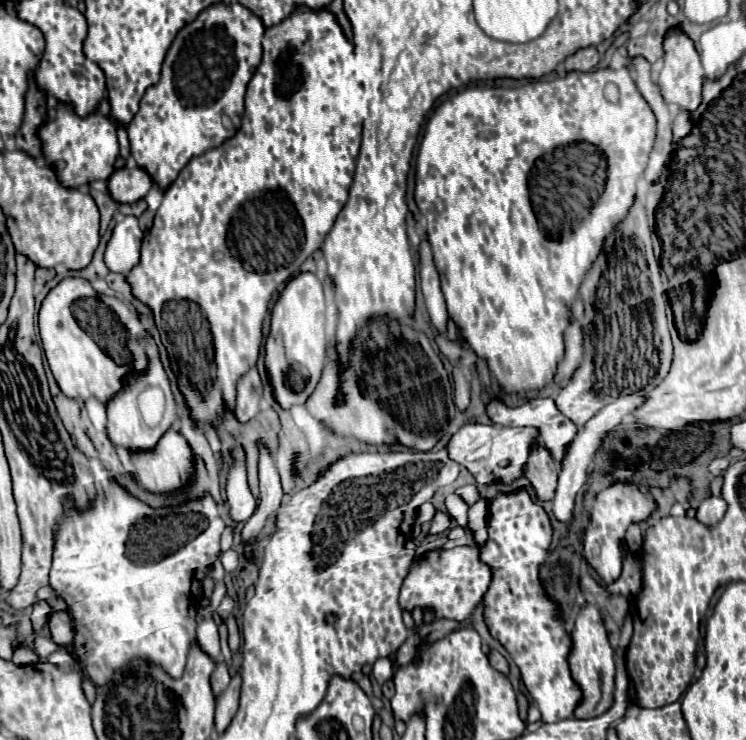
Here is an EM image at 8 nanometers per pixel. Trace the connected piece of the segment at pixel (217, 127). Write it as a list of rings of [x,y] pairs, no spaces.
[[[218,2],[204,8],[194,22],[186,24],[176,34],[162,64],[160,82],[146,90],[144,98],[140,100],[140,110],[128,126],[131,155],[134,156],[136,164],[144,168],[160,188],[170,186],[176,180],[178,172],[190,162],[190,158],[220,146],[224,140],[232,136],[232,132],[228,132],[220,122],[222,110],[234,120],[236,128],[240,126],[244,114],[246,86],[262,58],[262,44],[260,44],[262,36],[264,36],[262,20],[256,14],[252,14],[252,10],[248,10],[238,2],[232,4]]]

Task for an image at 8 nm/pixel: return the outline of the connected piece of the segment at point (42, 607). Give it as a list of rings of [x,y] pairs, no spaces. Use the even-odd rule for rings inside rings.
[[[36,602],[32,606],[32,622],[48,622],[48,616],[50,616],[48,602]]]

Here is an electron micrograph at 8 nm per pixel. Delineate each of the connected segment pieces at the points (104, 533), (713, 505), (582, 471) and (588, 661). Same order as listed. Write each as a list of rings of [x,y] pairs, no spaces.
[[[112,482],[108,494],[98,496],[94,506],[82,514],[72,504],[66,504],[66,518],[60,522],[54,544],[50,586],[68,604],[76,624],[74,654],[86,666],[96,686],[108,684],[114,670],[134,658],[156,658],[156,664],[172,678],[182,676],[190,644],[196,636],[196,610],[202,594],[200,582],[206,578],[210,564],[220,556],[220,534],[224,528],[226,524],[218,516],[218,506],[212,496],[178,508],[154,510]]]
[[[710,496],[700,504],[700,508],[696,512],[696,518],[706,526],[714,526],[714,524],[718,524],[722,520],[726,508],[728,508],[728,504],[724,502],[722,496],[718,496],[718,498]]]
[[[638,392],[638,394],[630,394],[630,396],[624,396],[624,398],[618,398],[614,400],[612,404],[604,406],[584,428],[578,430],[578,436],[570,442],[568,450],[566,450],[566,456],[564,460],[560,462],[560,476],[558,476],[558,490],[556,490],[556,496],[552,500],[552,512],[554,512],[554,518],[558,522],[564,522],[566,526],[572,524],[574,520],[574,500],[576,500],[576,492],[586,484],[586,468],[588,464],[592,462],[594,458],[594,452],[598,450],[598,446],[602,444],[602,438],[608,430],[612,430],[614,426],[618,426],[622,422],[624,416],[632,414],[636,408],[640,408],[642,404],[646,402],[646,394],[644,392]]]
[[[582,604],[578,608],[576,620],[574,620],[574,628],[570,632],[570,640],[572,640],[572,648],[570,648],[570,656],[568,656],[568,664],[570,664],[570,672],[574,682],[582,688],[582,702],[576,708],[576,718],[594,718],[604,714],[614,698],[614,650],[608,638],[608,630],[604,624],[604,616],[602,610],[596,604]]]

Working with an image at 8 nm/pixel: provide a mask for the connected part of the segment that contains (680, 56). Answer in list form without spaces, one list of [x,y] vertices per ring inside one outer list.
[[[670,30],[664,40],[664,68],[658,80],[658,88],[664,102],[676,104],[680,110],[686,110],[692,114],[702,102],[702,86],[704,86],[704,70],[692,40],[678,30]]]

